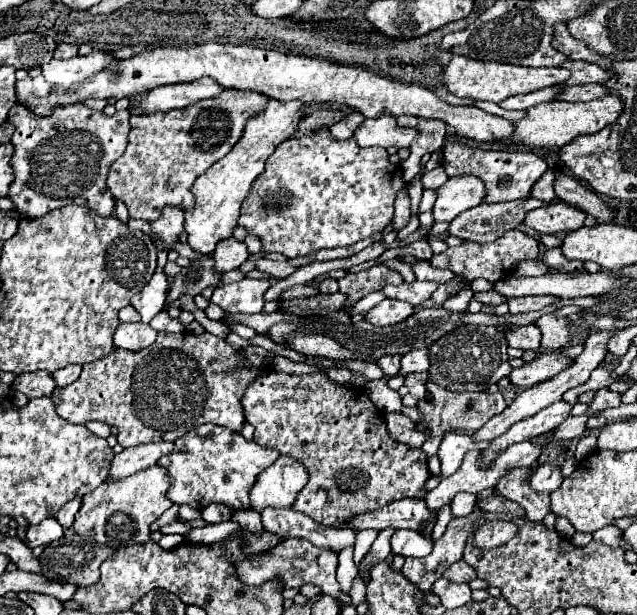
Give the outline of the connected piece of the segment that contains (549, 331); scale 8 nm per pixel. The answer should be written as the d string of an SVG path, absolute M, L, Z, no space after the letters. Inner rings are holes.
M545 314L537 324L541 330L541 346L547 350L561 350L573 340L570 321L566 317Z

